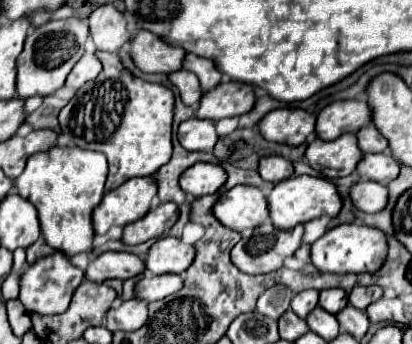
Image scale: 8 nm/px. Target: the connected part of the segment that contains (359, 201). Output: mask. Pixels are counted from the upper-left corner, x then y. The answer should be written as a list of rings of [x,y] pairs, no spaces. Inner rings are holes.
[[[360,181],[350,189],[354,205],[364,213],[378,213],[388,205],[388,187],[374,181]]]

